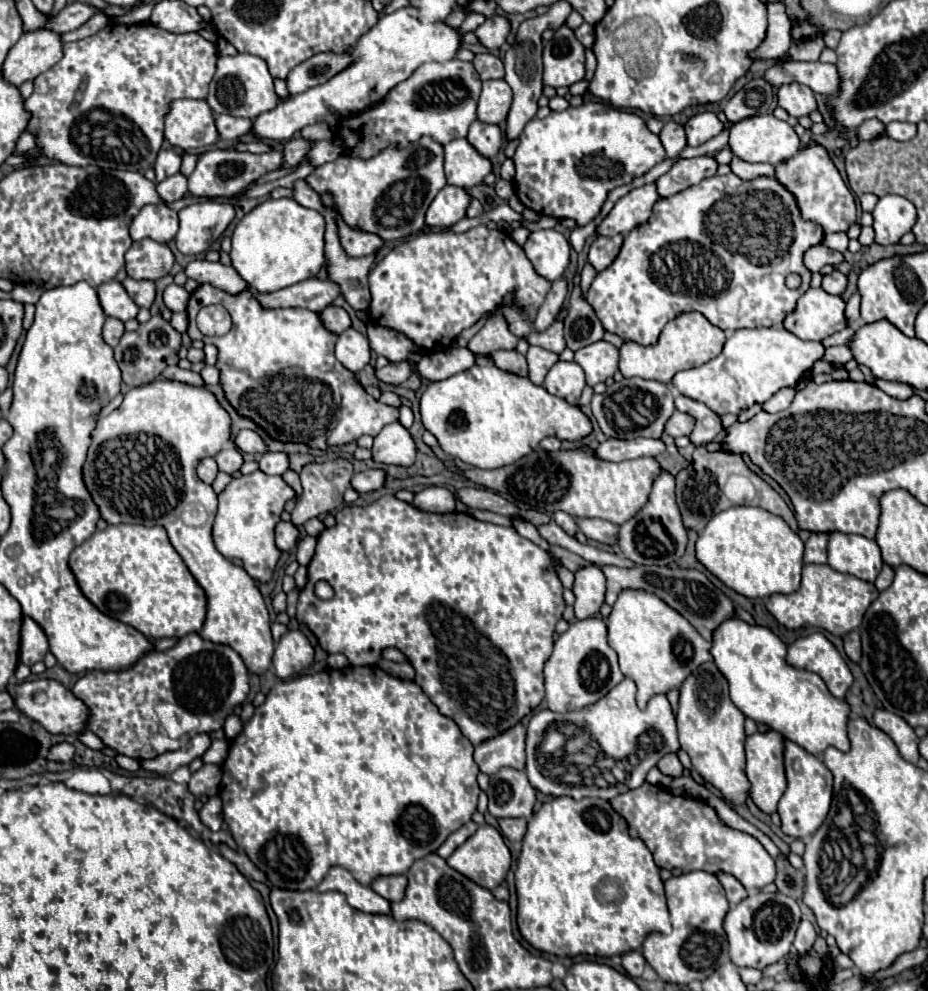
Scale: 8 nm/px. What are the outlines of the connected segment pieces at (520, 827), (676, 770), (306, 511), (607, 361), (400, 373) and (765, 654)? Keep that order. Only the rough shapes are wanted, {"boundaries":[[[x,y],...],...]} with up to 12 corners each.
{"boundaries":[[[500,818],[502,834],[508,840],[522,840],[524,818]],[[676,754],[658,762],[658,770],[670,778],[680,778],[684,766]],[[352,462],[306,464],[292,524],[344,506]],[[600,340],[578,350],[586,384],[618,370],[618,348]],[[390,362],[376,370],[376,378],[384,384],[398,386],[414,366]],[[740,618],[710,652],[744,716],[814,756],[850,750],[850,704]]]}

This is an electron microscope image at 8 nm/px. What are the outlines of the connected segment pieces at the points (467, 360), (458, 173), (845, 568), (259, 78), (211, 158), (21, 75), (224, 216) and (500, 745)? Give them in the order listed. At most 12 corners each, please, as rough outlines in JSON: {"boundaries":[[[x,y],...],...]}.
{"boundaries":[[[450,346],[426,354],[416,370],[440,382],[474,366],[470,350]],[[466,138],[444,146],[448,184],[470,190],[492,162]],[[830,534],[828,564],[874,582],[884,566],[874,540]],[[254,54],[220,56],[206,98],[214,114],[256,118],[278,104]],[[210,150],[188,176],[194,196],[232,196],[284,164],[280,150]],[[50,28],[24,32],[6,56],[4,78],[34,80],[64,56]],[[190,204],[178,212],[182,254],[208,252],[234,206]],[[516,724],[480,742],[474,760],[484,774],[522,770],[526,728]]]}

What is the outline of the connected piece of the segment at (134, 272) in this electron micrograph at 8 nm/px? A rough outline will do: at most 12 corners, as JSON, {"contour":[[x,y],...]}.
{"contour":[[152,238],[126,252],[128,276],[158,280],[174,266],[168,244]]}

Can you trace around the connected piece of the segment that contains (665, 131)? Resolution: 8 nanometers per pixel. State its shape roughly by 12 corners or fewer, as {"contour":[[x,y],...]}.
{"contour":[[666,122],[660,140],[668,158],[686,146],[684,126]]}

